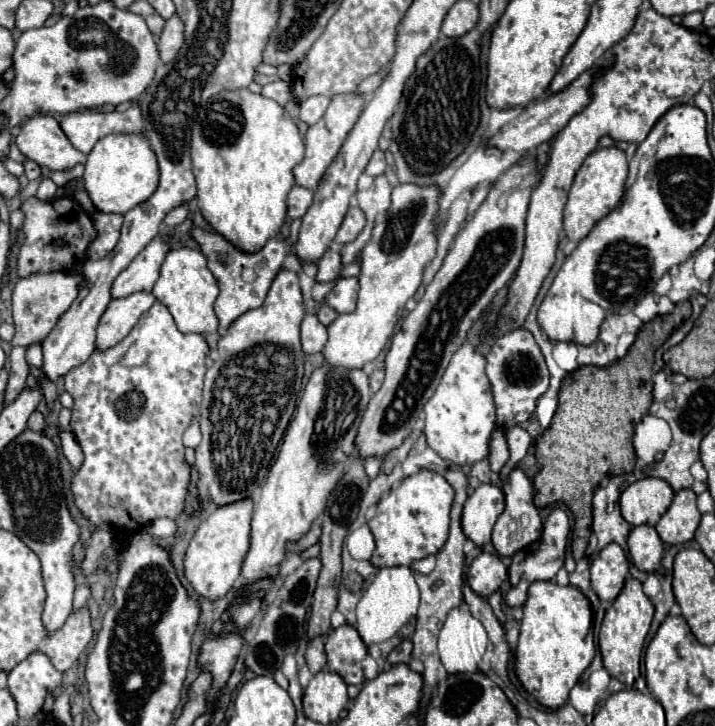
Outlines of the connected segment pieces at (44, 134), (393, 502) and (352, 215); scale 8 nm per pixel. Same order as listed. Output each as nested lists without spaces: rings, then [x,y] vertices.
[[[37,114],[29,118],[15,138],[17,148],[27,160],[47,166],[49,170],[69,170],[75,164],[83,164],[87,156],[71,146],[59,122],[53,116]]]
[[[419,470],[407,476],[397,488],[383,496],[377,504],[377,514],[367,524],[375,536],[375,552],[371,564],[385,566],[411,566],[429,554],[437,554],[449,534],[449,510],[453,504],[453,486],[437,472]]]
[[[349,208],[349,212],[347,212],[347,216],[345,216],[345,220],[343,220],[343,224],[335,236],[335,242],[339,242],[339,244],[353,242],[359,236],[359,232],[363,230],[363,226],[365,226],[363,210],[361,208]]]

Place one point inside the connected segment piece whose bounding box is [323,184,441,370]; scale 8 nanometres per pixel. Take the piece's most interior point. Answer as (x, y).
(392, 263)

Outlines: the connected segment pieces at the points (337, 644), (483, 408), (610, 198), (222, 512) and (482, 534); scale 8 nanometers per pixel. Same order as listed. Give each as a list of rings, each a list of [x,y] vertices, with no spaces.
[[[349,624],[335,628],[325,642],[327,668],[329,672],[339,674],[345,684],[363,684],[361,660],[367,656],[367,646],[363,644],[357,630]]]
[[[483,316],[471,326],[463,346],[453,354],[435,394],[423,406],[425,412],[425,438],[441,458],[457,464],[471,466],[489,454],[489,438],[495,428],[495,402],[491,384],[485,376],[485,354],[481,350],[485,332]]]
[[[617,146],[599,148],[585,158],[585,162],[575,174],[575,180],[563,210],[563,222],[565,222],[563,228],[569,240],[575,240],[575,242],[583,240],[589,234],[589,230],[621,202],[625,192],[625,180],[627,180],[627,158],[621,148]]]
[[[239,500],[229,506],[221,506],[213,510],[209,516],[203,518],[199,524],[195,536],[189,542],[189,548],[185,552],[185,578],[191,582],[193,590],[207,598],[207,600],[219,600],[223,598],[237,582],[243,566],[243,558],[249,550],[249,534],[251,534],[251,500]]]
[[[481,484],[467,498],[461,514],[461,530],[463,534],[475,542],[475,546],[483,546],[491,540],[493,524],[505,508],[505,496],[501,488],[493,484]]]

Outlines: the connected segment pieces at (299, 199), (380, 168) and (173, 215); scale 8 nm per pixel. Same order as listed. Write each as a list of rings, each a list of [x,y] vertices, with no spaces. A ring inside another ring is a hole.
[[[295,186],[289,192],[289,218],[301,218],[313,202],[313,190]]]
[[[377,150],[377,152],[373,152],[373,156],[371,156],[365,172],[367,172],[369,176],[381,176],[381,174],[385,174],[385,168],[387,168],[385,154],[383,154],[381,150]]]
[[[177,206],[175,210],[171,210],[169,214],[167,214],[167,218],[163,220],[163,224],[165,226],[169,226],[169,228],[173,228],[173,226],[177,226],[177,224],[181,224],[185,218],[187,218],[187,206]]]

